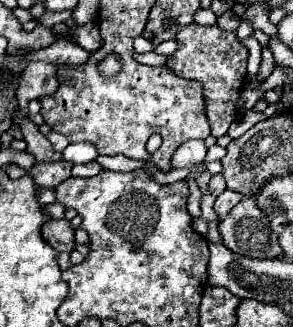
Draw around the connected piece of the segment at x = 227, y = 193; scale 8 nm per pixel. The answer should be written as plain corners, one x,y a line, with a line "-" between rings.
225,189
217,199
215,199
215,213
219,215
219,219
223,219
223,215
227,215
243,197
231,189

